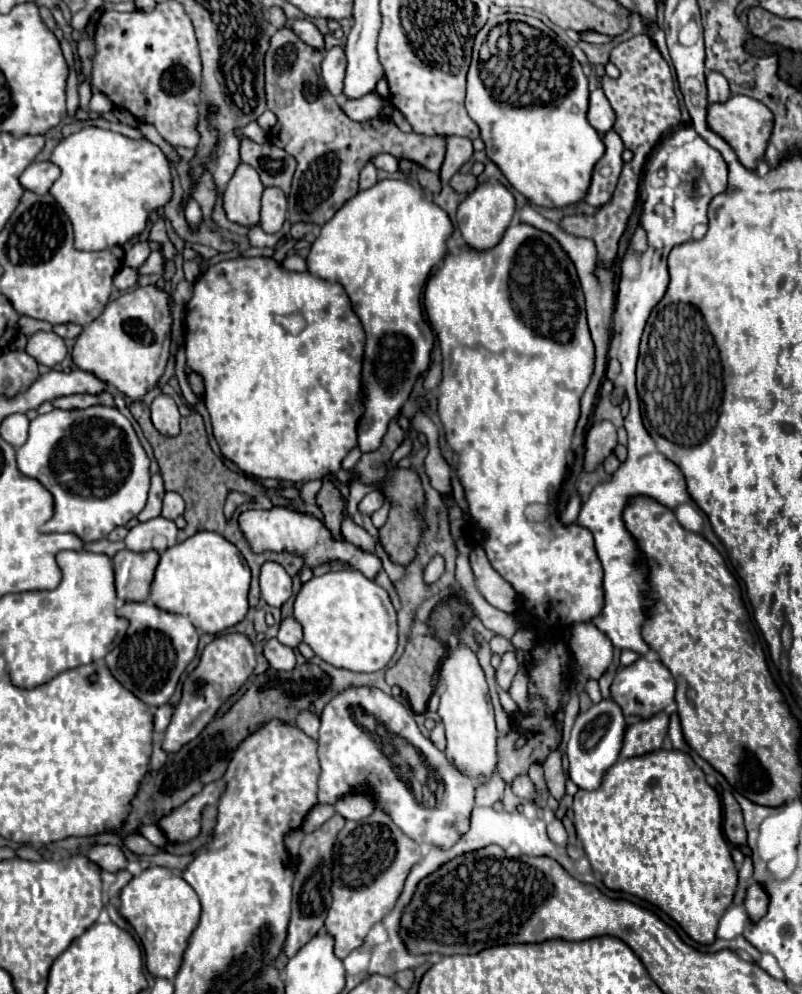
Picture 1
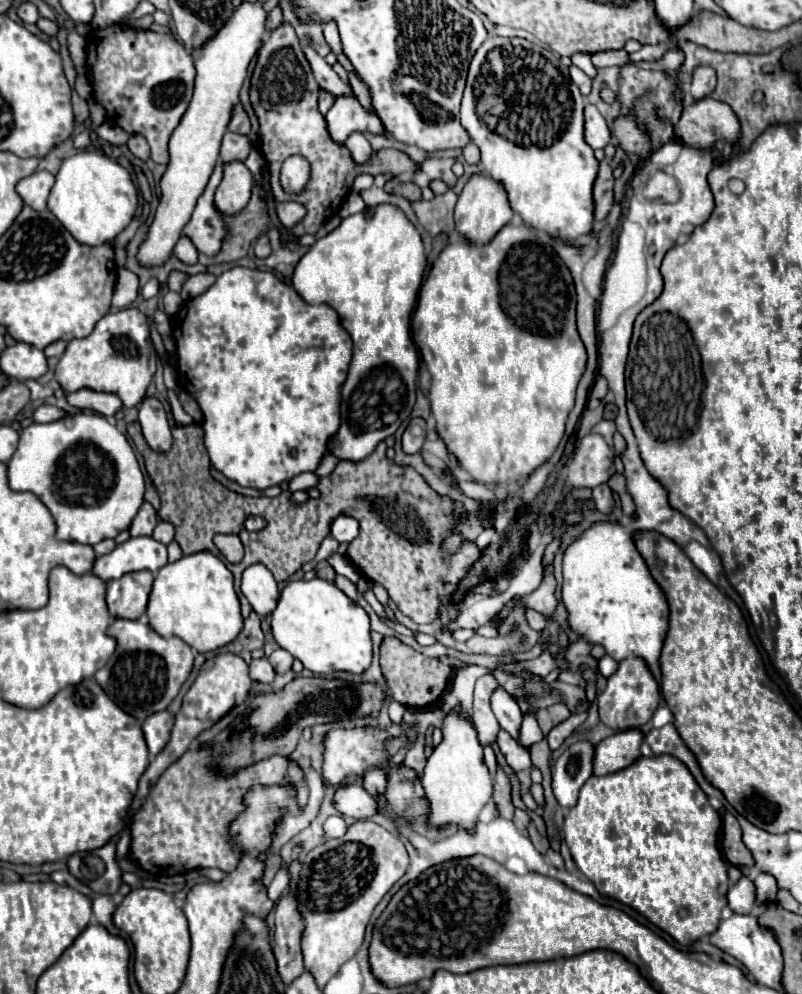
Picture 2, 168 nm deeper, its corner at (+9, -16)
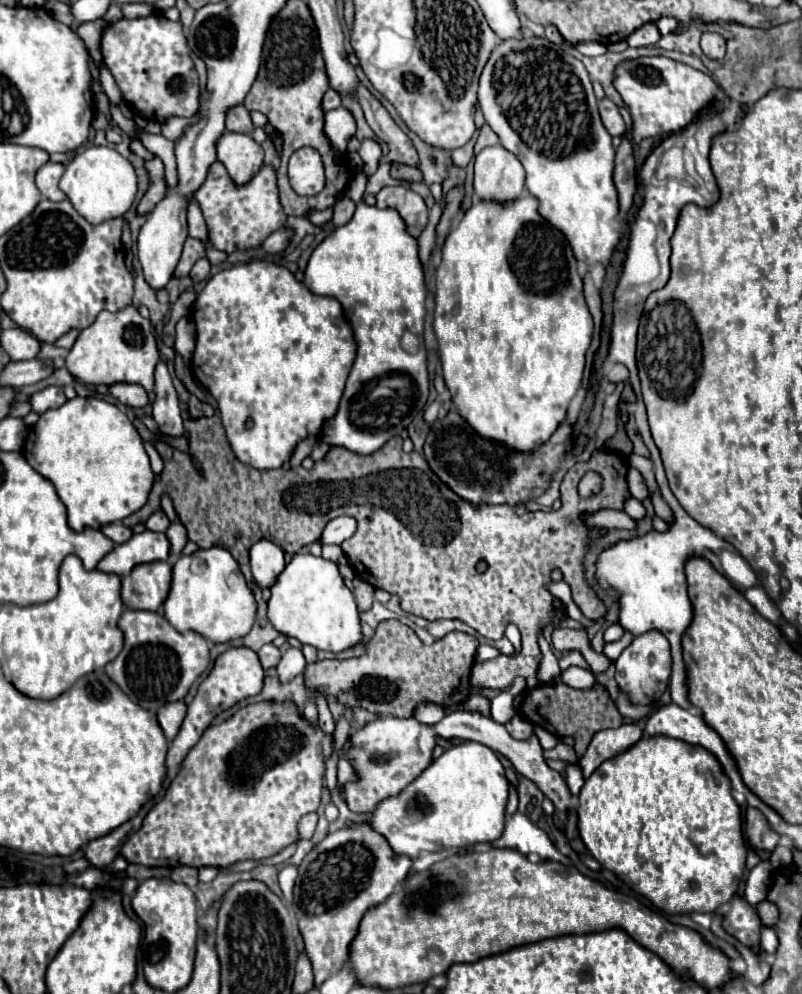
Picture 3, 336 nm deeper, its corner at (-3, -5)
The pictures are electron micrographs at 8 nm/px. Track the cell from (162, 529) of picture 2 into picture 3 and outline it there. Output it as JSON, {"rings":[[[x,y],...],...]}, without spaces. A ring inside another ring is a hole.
{"rings":[[[173,521],[171,523],[171,527],[165,531],[165,535],[167,535],[167,539],[169,539],[169,545],[171,545],[171,555],[173,557],[179,557],[181,555],[181,551],[183,551],[183,547],[187,545],[187,531],[185,531],[185,527],[179,523],[179,521]]]}

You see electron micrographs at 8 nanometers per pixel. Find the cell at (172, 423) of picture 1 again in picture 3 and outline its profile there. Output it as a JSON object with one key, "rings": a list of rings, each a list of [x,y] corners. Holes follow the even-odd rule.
{"rings":[[[159,361],[155,367],[155,401],[153,401],[153,419],[163,435],[181,437],[183,435],[183,419],[179,409],[179,399],[175,387],[171,383],[171,375],[167,371],[165,361]]]}

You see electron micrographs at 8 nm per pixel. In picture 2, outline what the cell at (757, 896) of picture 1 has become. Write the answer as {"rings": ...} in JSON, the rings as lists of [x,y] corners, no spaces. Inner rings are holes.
{"rings":[[[759,874],[755,878],[755,904],[767,906],[767,904],[775,902],[775,896],[777,896],[775,878],[769,874]]]}

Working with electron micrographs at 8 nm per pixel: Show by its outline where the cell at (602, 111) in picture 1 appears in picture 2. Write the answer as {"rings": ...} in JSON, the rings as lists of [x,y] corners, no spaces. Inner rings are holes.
{"rings":[[[587,104],[585,106],[585,142],[593,150],[597,150],[597,148],[605,148],[609,140],[611,140],[611,132],[605,118],[599,114],[599,110],[593,104]]]}

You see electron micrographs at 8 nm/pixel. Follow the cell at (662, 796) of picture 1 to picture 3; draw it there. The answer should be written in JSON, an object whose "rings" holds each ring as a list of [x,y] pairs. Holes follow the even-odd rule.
{"rings":[[[641,737],[635,745],[631,745],[627,751],[603,761],[595,773],[585,781],[579,805],[577,805],[577,817],[579,817],[579,833],[591,855],[609,871],[613,871],[621,881],[625,881],[633,891],[645,895],[655,907],[663,909],[665,913],[715,913],[721,905],[729,903],[731,897],[737,891],[739,879],[745,869],[745,857],[747,857],[747,843],[743,839],[743,821],[741,821],[741,809],[737,801],[731,795],[731,781],[719,769],[719,761],[707,753],[707,749],[699,745],[689,745],[679,739],[671,737]]]}

